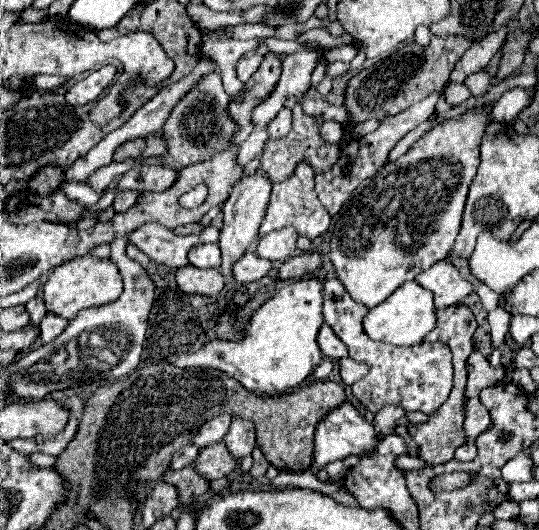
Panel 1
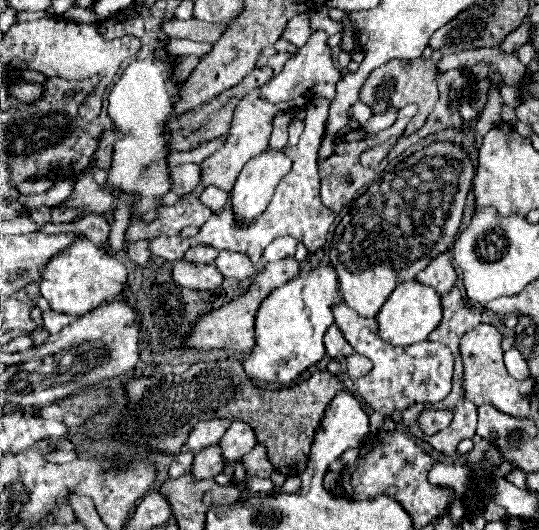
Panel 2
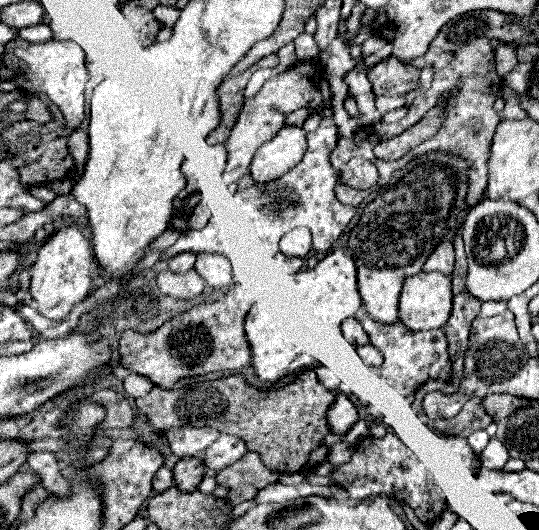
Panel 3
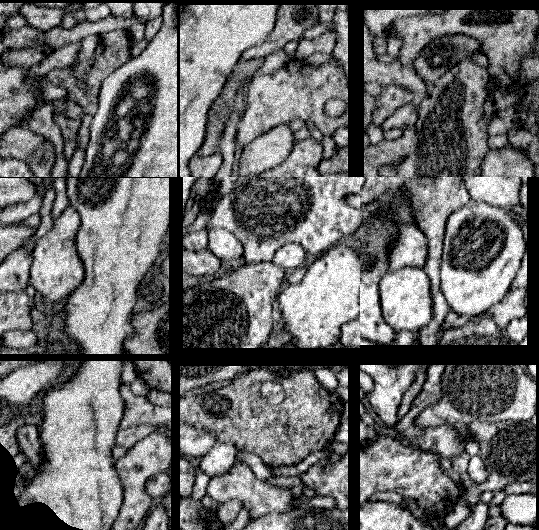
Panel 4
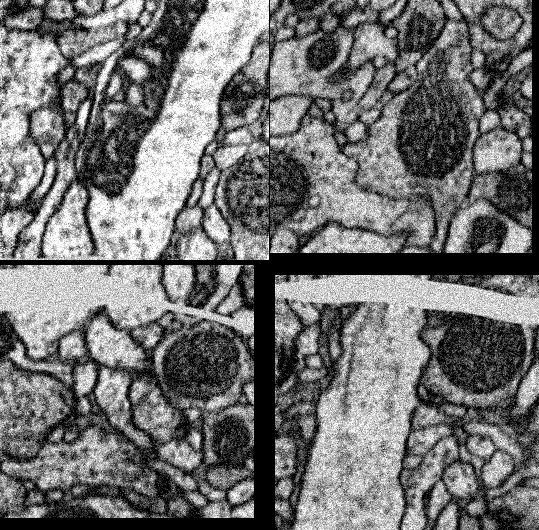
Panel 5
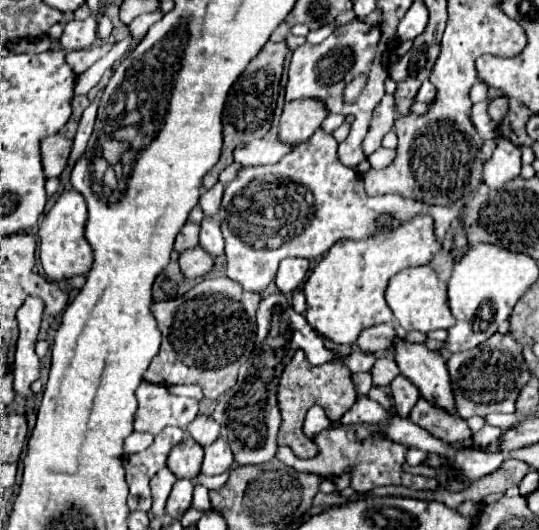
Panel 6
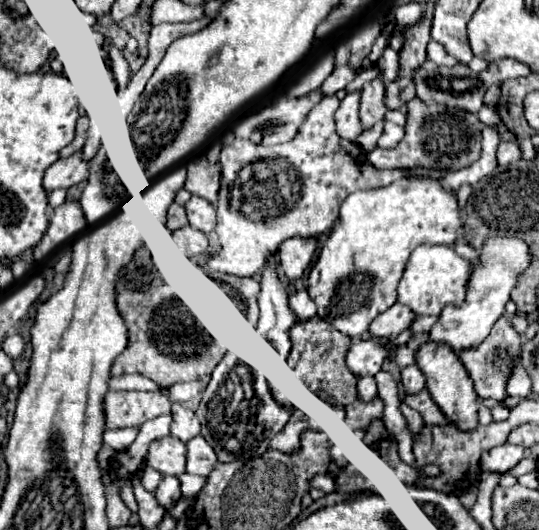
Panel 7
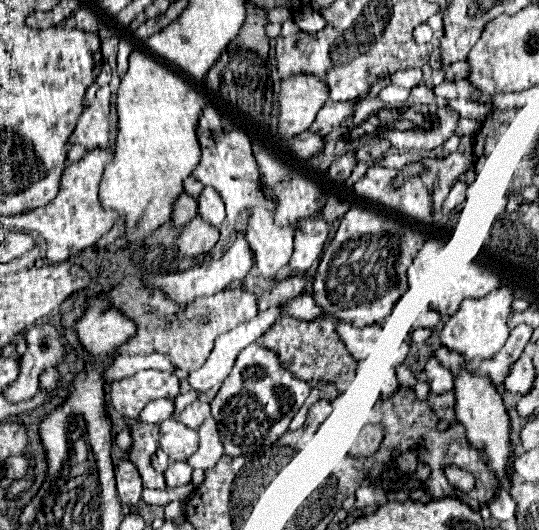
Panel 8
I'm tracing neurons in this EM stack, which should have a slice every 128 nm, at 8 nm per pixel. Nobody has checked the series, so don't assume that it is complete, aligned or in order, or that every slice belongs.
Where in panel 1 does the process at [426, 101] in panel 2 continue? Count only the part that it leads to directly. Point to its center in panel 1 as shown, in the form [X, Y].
[390, 86]

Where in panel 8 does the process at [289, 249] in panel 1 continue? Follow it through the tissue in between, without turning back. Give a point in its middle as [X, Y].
[311, 236]

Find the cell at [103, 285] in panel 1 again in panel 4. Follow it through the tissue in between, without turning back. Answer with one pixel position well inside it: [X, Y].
[58, 270]

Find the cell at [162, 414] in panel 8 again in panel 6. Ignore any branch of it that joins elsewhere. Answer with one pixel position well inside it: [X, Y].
[137, 442]

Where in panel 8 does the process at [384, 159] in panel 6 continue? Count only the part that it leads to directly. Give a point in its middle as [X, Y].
[362, 275]

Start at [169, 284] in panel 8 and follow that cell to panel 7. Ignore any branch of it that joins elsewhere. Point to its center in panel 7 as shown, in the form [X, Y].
[305, 180]

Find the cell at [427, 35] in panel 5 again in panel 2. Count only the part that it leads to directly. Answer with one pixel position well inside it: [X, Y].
[482, 27]

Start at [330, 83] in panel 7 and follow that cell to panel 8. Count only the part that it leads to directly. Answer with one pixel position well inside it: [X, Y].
[332, 114]

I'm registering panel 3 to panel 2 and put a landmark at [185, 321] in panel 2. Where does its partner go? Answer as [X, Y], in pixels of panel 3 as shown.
[168, 335]

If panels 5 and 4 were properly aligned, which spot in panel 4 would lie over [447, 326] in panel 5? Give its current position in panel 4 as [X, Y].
[163, 306]

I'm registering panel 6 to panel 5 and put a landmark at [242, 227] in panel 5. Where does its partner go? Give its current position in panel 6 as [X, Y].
[242, 245]

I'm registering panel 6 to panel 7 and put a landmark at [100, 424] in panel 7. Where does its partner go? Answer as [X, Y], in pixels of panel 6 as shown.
[123, 425]

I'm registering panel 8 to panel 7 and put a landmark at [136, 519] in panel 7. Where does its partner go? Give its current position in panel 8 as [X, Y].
[147, 506]

